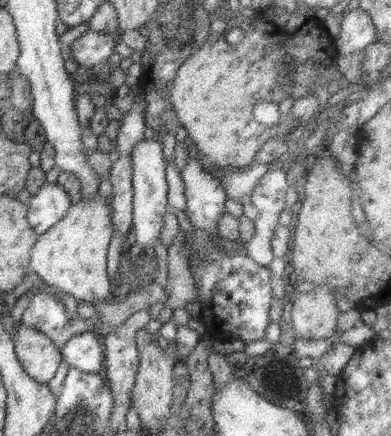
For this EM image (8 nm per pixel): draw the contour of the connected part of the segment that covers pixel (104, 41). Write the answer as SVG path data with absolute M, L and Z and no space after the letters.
M89 28L71 44L71 54L81 69L103 66L109 57L116 55L118 38L119 34L113 36Z

